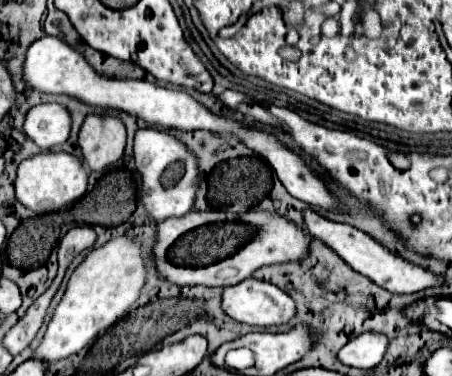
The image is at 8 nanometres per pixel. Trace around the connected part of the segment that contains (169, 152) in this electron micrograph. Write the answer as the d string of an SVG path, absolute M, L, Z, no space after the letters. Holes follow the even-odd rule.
M140 129L134 137L134 161L136 161L136 171L140 173L140 191L138 197L148 213L148 217L156 223L162 223L164 219L170 217L180 217L186 215L192 205L194 205L194 193L196 193L196 177L198 177L198 167L196 167L196 157L172 135L162 133L158 129ZM172 165L182 167L182 175L172 187L162 187L162 175L166 169Z

